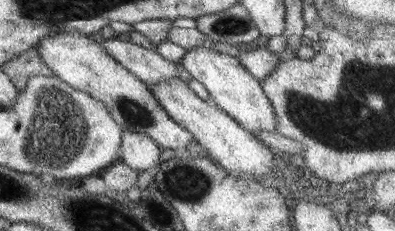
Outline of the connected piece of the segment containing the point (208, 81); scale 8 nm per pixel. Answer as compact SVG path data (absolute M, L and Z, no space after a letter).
M208 44L187 50L185 58L180 64L204 85L210 98L216 102L218 107L228 113L242 128L253 135L256 132L275 132L276 115L270 99L265 95L261 82L256 80L248 70L244 69L236 57L220 54L210 50Z

